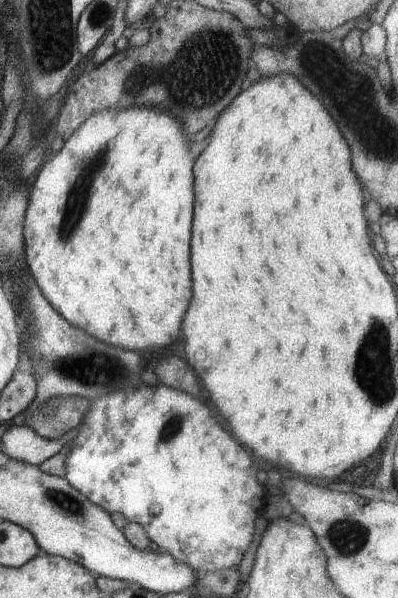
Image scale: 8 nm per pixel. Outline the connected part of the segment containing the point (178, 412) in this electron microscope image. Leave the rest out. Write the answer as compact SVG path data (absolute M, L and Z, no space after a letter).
M142 386L138 390L122 390L116 394L100 396L90 412L83 418L80 428L80 436L74 438L74 448L66 460L66 477L65 479L90 502L104 509L106 512L122 513L129 521L141 524L152 540L154 547L170 553L178 563L182 563L196 569L199 573L234 569L238 568L242 556L248 547L252 538L254 538L254 520L258 515L264 514L266 501L268 498L267 491L263 482L257 477L258 466L250 458L252 454L246 452L242 444L238 444L212 416L208 406L204 406L200 400L194 400L190 394L166 388L166 386Z

